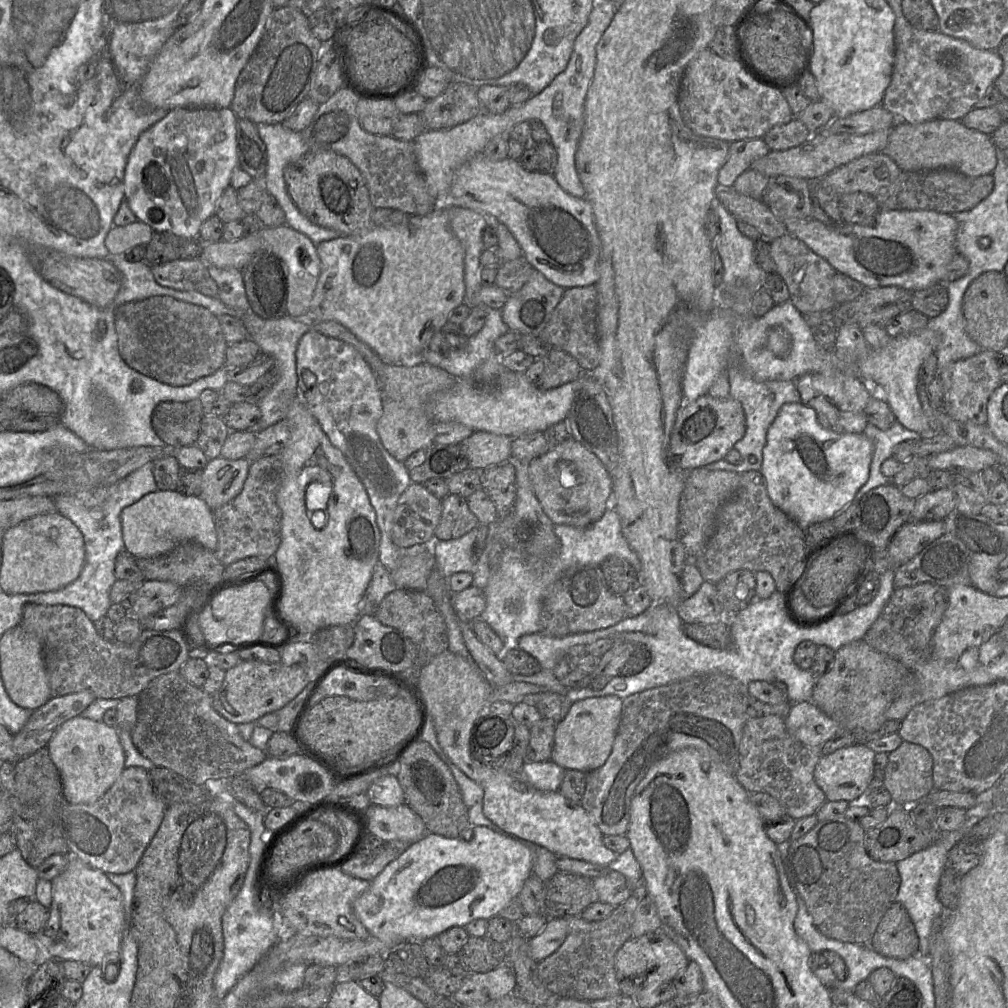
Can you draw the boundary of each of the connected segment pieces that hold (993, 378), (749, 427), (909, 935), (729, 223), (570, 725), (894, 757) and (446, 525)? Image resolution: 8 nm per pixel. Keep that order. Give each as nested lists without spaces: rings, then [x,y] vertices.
[[[981,349],[972,357],[950,363],[938,373],[944,391],[942,410],[957,421],[984,425],[987,422],[987,404],[1001,382],[1001,370],[995,361],[996,352]]]
[[[734,352],[729,358],[729,366],[726,372],[730,383],[729,396],[741,403],[745,413],[745,435],[733,446],[733,449],[739,452],[741,462],[737,465],[729,466],[724,464],[724,459],[721,459],[705,467],[710,470],[726,470],[739,474],[750,470],[760,471],[763,461],[763,448],[766,444],[767,431],[770,425],[784,404],[801,402],[800,394],[796,389],[795,381],[773,380],[758,382],[754,380],[743,367],[737,352]]]
[[[895,901],[883,915],[871,940],[871,947],[879,954],[907,959],[918,953],[919,938],[906,909]]]
[[[715,200],[712,209],[719,218],[719,233],[712,241],[723,264],[723,282],[744,281],[754,295],[768,275],[755,261],[755,241],[738,230],[736,218],[721,203]]]
[[[607,695],[572,703],[566,717],[556,725],[551,761],[565,770],[588,773],[601,767],[609,757],[622,714],[622,699]]]
[[[902,741],[901,745],[888,754],[884,769],[884,788],[893,799],[893,806],[911,806],[925,799],[933,790],[933,759],[929,751],[919,744]]]
[[[448,494],[442,501],[442,513],[434,531],[434,540],[457,539],[479,525],[470,511],[466,498]]]

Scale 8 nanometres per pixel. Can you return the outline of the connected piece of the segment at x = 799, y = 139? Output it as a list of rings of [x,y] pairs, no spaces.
[[[797,118],[786,124],[772,127],[763,136],[763,140],[772,151],[787,150],[796,147],[811,136],[812,132]]]

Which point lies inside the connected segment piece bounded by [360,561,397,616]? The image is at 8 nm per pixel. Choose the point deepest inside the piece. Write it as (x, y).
(381, 584)

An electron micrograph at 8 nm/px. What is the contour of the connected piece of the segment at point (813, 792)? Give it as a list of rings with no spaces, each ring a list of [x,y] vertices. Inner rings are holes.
[[[751,717],[743,729],[740,767],[736,779],[748,792],[765,792],[775,797],[795,820],[813,815],[827,801],[814,780],[814,770],[822,754],[821,747],[808,746],[787,730],[785,717]]]

